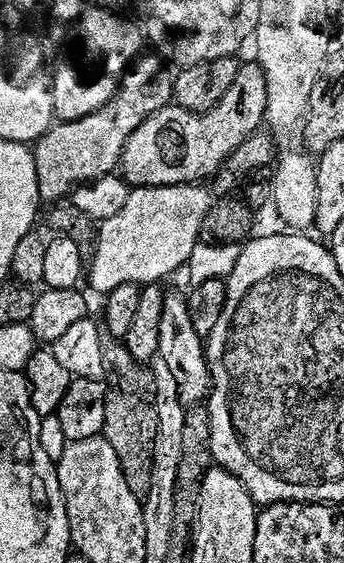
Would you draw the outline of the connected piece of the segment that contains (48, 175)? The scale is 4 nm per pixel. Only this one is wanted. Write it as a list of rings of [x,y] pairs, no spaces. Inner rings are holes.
[[[143,54],[121,76],[118,92],[104,109],[71,123],[59,122],[50,128],[33,148],[40,197],[46,205],[57,205],[73,196],[76,185],[89,185],[115,174],[121,168],[122,154],[136,129],[156,113],[174,103],[174,84],[162,79],[161,54]]]

